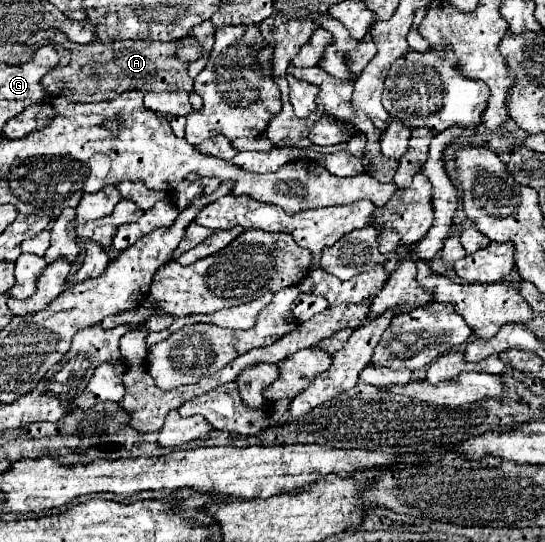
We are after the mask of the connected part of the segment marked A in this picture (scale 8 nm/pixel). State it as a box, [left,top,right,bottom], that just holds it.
[43,33,193,101]

